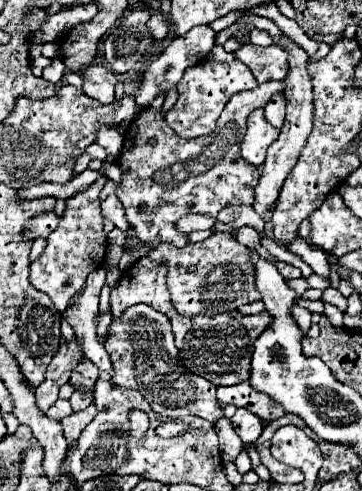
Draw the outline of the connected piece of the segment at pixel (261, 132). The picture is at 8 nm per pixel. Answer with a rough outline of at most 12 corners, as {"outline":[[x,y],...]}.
{"outline":[[262,109],[248,117],[242,157],[250,165],[264,163],[266,149],[280,129],[266,121]]}

